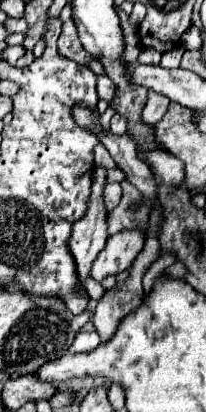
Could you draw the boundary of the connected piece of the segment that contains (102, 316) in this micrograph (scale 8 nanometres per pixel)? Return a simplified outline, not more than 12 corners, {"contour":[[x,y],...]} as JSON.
{"contour":[[162,211],[150,213],[150,235],[130,277],[98,301],[92,323],[102,343],[138,309],[142,277],[156,261]]}

